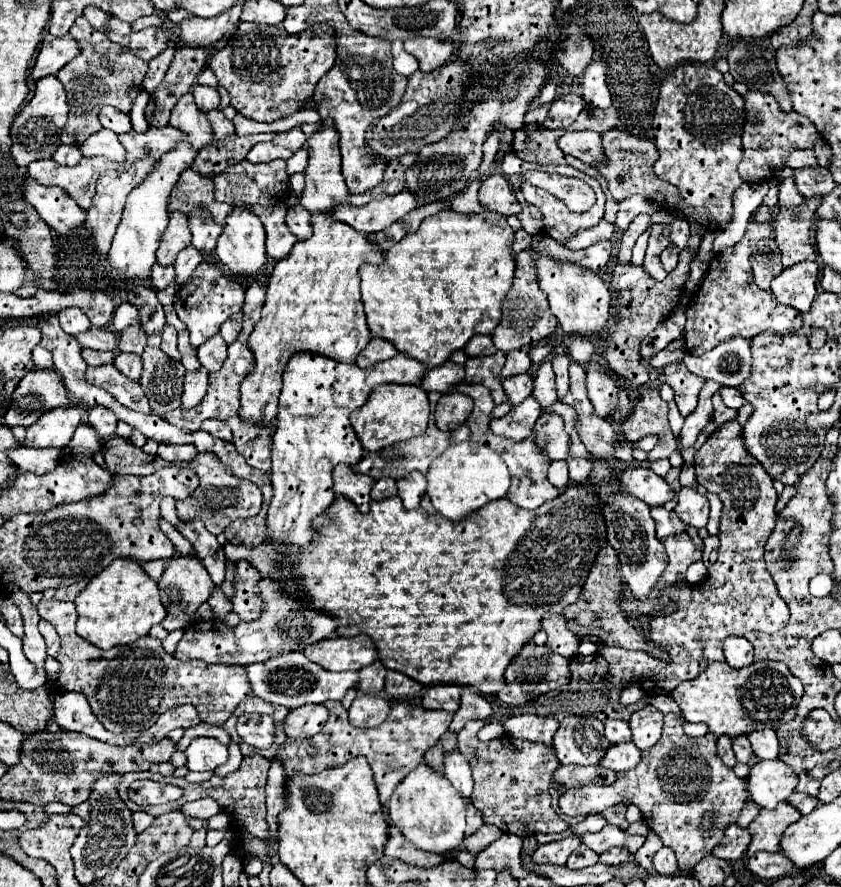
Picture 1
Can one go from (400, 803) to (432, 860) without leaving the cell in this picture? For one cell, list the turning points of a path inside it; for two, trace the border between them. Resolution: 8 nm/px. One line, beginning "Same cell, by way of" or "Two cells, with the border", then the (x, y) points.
Two cells, with the border (386, 810), (392, 823), (401, 830), (410, 843), (414, 844), (414, 847), (437, 854)

